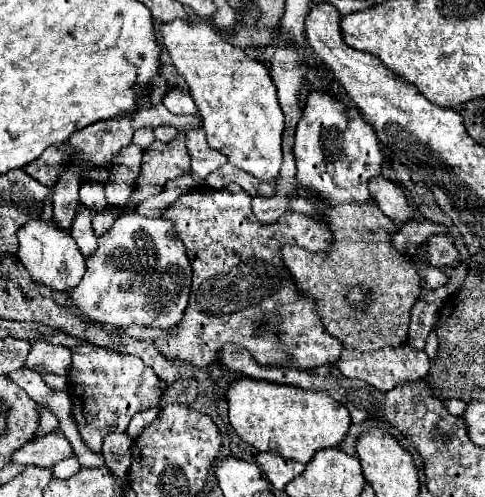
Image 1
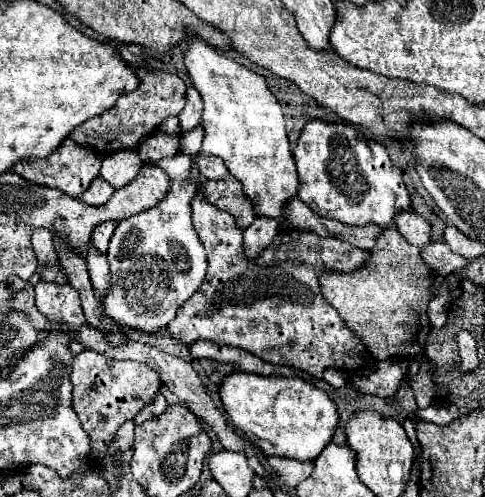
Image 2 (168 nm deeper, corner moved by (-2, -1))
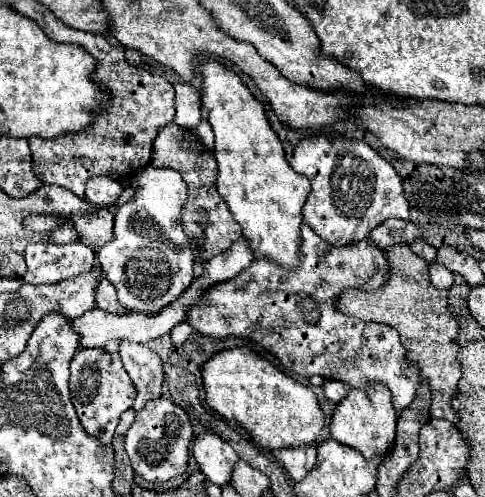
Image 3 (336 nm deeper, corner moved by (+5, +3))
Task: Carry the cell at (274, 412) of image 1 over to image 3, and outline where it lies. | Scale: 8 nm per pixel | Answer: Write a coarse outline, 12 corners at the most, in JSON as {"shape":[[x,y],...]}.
{"shape":[[246,347],[202,367],[206,403],[262,449],[308,447],[316,393]]}

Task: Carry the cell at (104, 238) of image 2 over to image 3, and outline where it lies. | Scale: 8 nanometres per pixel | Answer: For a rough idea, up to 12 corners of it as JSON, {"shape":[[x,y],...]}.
{"shape":[[114,213],[74,215],[80,241],[98,251],[112,239]]}

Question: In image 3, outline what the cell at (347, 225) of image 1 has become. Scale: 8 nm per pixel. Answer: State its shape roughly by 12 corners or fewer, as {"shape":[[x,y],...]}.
{"shape":[[406,243],[384,251],[376,291],[342,291],[336,307],[400,333],[432,391],[450,407],[462,373],[448,291]]}

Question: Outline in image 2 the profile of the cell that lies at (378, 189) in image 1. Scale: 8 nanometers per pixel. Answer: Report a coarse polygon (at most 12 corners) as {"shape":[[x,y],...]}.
{"shape":[[399,213],[397,231],[417,247],[431,243],[431,225],[417,213]]}

